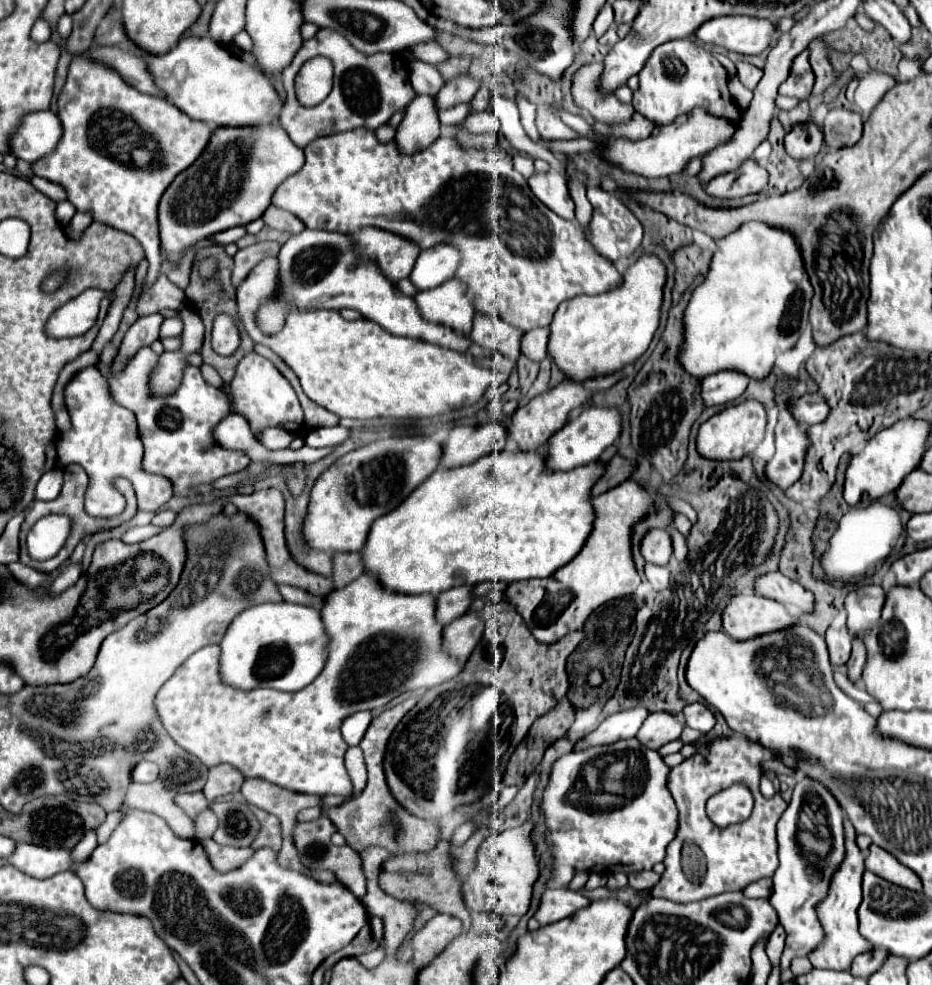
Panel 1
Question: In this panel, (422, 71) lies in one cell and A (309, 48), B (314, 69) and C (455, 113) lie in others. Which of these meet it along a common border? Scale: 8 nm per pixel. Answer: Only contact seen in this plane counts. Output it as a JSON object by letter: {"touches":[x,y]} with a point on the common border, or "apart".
{"A":{"touches":[410,81]},"B":"apart","C":"apart"}

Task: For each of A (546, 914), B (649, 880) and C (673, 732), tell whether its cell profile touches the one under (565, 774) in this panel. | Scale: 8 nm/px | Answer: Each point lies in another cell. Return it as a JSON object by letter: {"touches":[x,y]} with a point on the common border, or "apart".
{"A":{"touches":[556,887]},"B":{"touches":[639,870]},"C":{"touches":[650,747]}}

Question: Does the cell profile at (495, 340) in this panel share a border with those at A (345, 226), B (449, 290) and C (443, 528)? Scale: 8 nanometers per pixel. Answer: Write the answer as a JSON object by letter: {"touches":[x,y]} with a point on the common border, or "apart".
{"A":{"touches":[501,319]},"B":{"touches":[472,324]},"C":"apart"}

